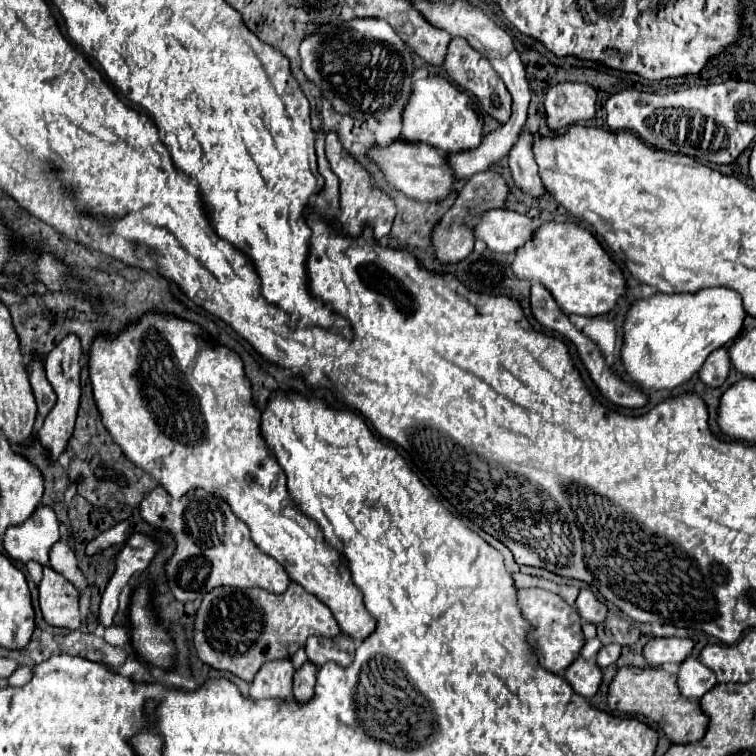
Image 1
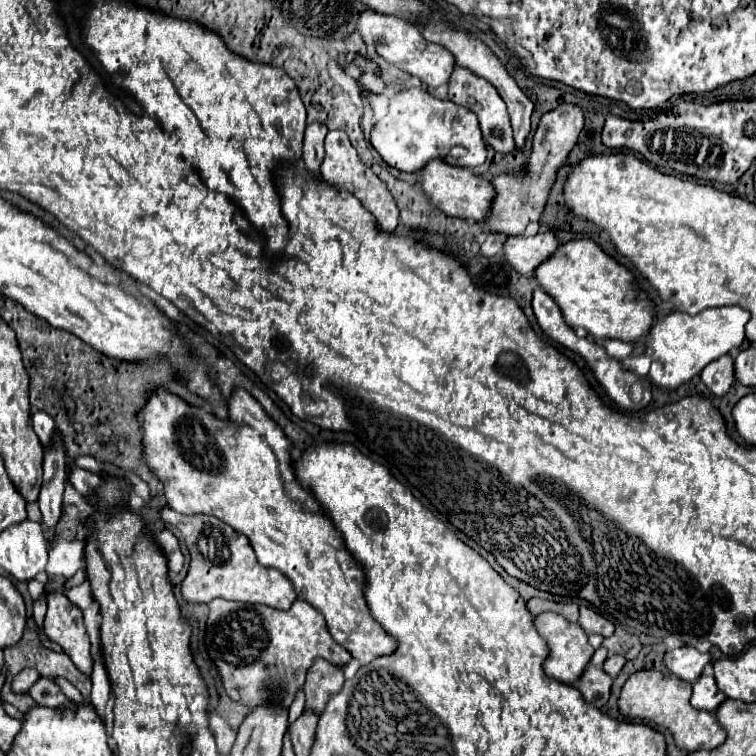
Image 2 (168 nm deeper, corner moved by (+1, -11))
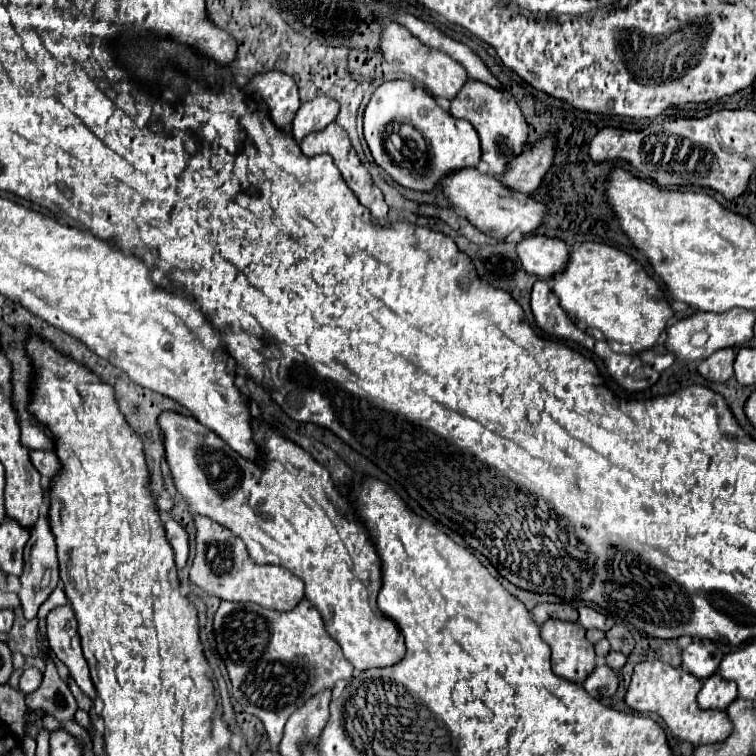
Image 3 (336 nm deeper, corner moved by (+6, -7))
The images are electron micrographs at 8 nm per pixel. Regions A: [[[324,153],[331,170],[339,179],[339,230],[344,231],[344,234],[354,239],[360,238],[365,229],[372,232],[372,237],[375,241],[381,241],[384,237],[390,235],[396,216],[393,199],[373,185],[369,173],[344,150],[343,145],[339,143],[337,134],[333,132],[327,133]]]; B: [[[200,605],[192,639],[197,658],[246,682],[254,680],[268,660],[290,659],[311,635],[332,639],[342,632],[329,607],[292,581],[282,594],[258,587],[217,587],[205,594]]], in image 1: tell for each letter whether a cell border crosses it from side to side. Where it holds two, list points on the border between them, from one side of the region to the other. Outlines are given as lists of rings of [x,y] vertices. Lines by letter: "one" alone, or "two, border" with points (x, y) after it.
A: one
B: one

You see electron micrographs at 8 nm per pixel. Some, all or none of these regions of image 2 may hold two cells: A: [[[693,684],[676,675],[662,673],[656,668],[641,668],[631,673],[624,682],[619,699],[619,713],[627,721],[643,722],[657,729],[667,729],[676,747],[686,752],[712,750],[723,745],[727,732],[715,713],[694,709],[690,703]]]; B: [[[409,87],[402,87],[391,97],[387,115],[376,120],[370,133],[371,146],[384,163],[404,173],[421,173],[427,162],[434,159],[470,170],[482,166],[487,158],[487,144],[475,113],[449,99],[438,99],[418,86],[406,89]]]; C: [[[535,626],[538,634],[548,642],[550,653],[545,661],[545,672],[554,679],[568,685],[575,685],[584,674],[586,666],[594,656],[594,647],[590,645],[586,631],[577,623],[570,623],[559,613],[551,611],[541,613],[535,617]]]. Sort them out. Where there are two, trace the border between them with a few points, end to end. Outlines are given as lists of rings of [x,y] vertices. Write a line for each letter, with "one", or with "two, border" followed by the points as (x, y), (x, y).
A: one
B: one
C: one

